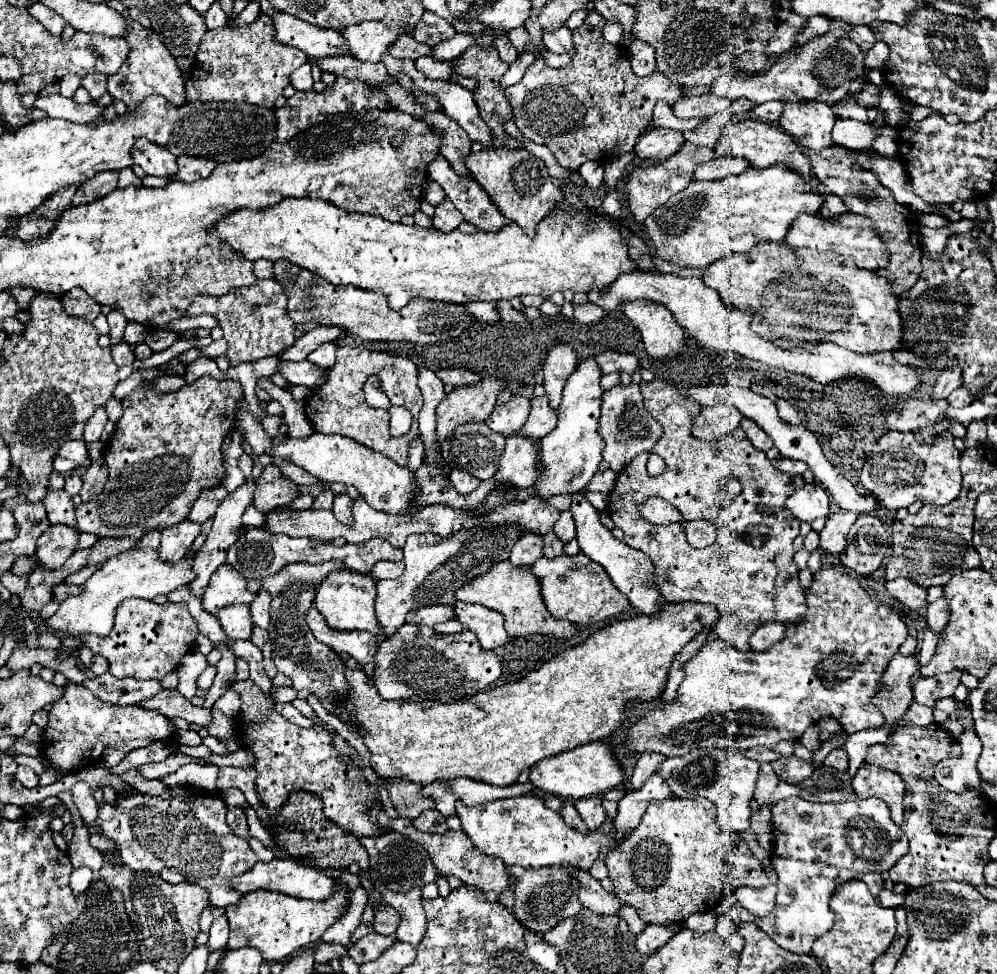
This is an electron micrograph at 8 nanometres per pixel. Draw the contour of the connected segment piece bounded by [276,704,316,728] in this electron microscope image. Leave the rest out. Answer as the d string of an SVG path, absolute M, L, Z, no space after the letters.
M276 704L276 710L278 710L284 718L288 718L290 722L294 722L296 726L302 726L302 728L312 728L312 726L316 726L314 720L302 716L292 704Z

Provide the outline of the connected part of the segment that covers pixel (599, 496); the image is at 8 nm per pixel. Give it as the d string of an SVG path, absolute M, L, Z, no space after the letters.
M585 492L587 500L599 511L605 510L608 506L609 494Z

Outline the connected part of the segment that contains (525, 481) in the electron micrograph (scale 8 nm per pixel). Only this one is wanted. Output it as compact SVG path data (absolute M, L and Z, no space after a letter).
M524 436L506 438L504 454L500 456L496 482L512 482L516 488L536 484L536 446Z

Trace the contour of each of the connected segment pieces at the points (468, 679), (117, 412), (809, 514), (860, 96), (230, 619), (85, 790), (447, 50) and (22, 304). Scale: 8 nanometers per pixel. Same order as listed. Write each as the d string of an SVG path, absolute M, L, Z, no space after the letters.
M404 624L392 634L392 638L386 638L378 652L376 652L376 674L374 674L374 686L378 688L380 696L384 700L438 700L438 702L456 702L466 700L482 690L488 690L502 674L502 664L498 656L492 650L484 650L470 630L462 630L460 634L436 634L428 626L416 626L416 624Z
M112 397L108 400L104 408L106 409L108 419L114 423L121 417L121 401L116 400L116 398Z
M806 484L804 488L796 490L788 500L786 508L792 510L800 520L812 522L814 518L826 518L830 514L828 494L818 484Z
M868 84L868 88L864 92L858 92L858 94L852 94L862 106L866 108L874 108L880 100L880 86L874 86L874 84Z
M236 604L236 606L224 606L224 610L218 610L218 620L222 622L228 638L232 640L250 640L252 636L252 616L250 616L250 604Z
M76 782L72 786L72 798L74 798L74 804L78 806L78 812L84 818L84 822L86 824L94 822L98 814L96 814L96 800L92 796L92 788L86 782Z
M456 34L454 38L440 42L440 46L434 46L434 58L436 60L454 60L460 54L464 54L466 48L470 48L472 44L480 44L480 46L490 46L494 42L492 34L484 34L484 36L468 36L468 34Z
M14 286L14 288L8 288L6 292L10 292L16 302L18 302L18 312L26 312L30 308L30 302L32 302L32 296L36 296L38 292L34 288L22 288L22 286Z

